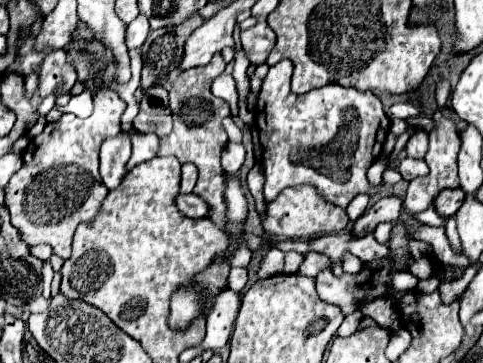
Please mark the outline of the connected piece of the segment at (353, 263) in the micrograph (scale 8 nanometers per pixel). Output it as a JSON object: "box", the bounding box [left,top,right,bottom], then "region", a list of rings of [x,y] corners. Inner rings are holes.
{"box":[342,253,362,273],"region":[[[346,253],[346,255],[342,257],[342,267],[344,267],[346,273],[358,273],[360,267],[362,267],[362,261],[360,261],[356,255]]]}

